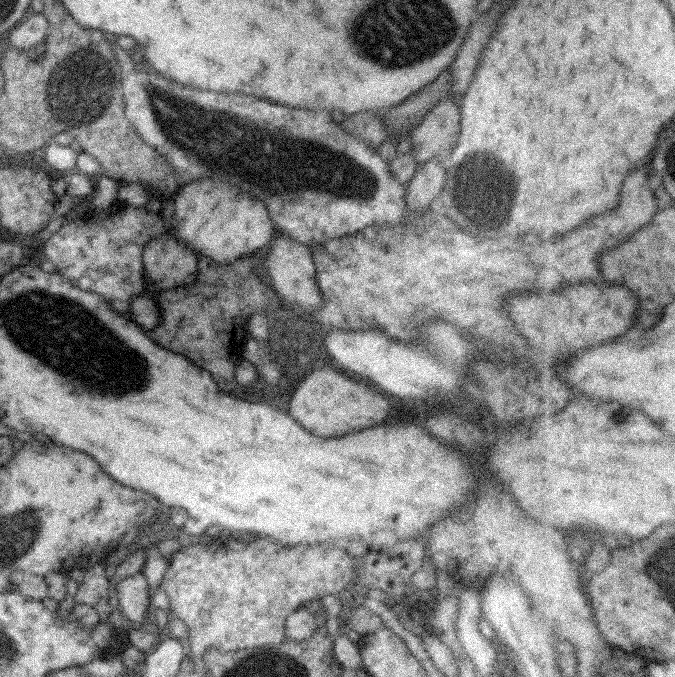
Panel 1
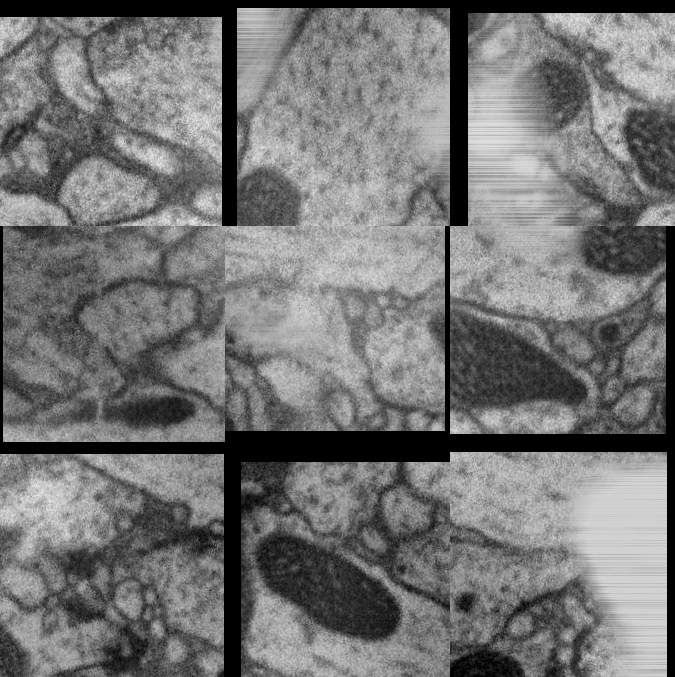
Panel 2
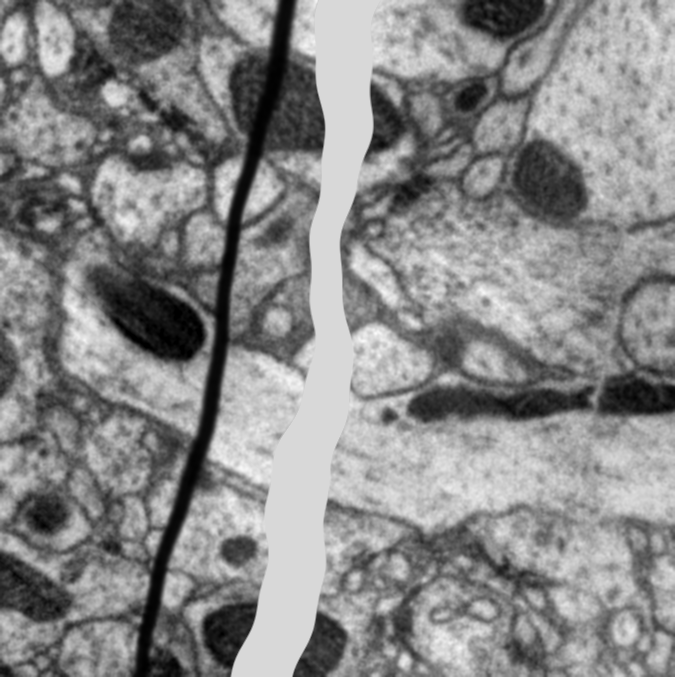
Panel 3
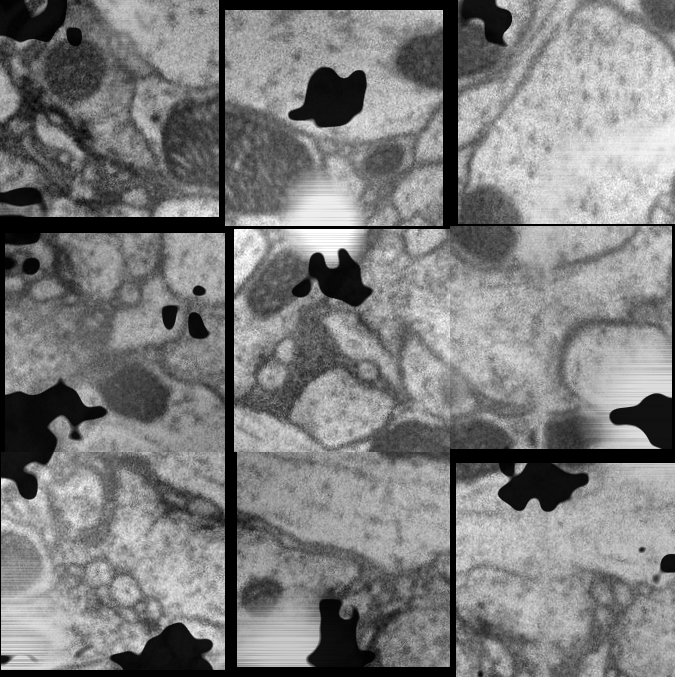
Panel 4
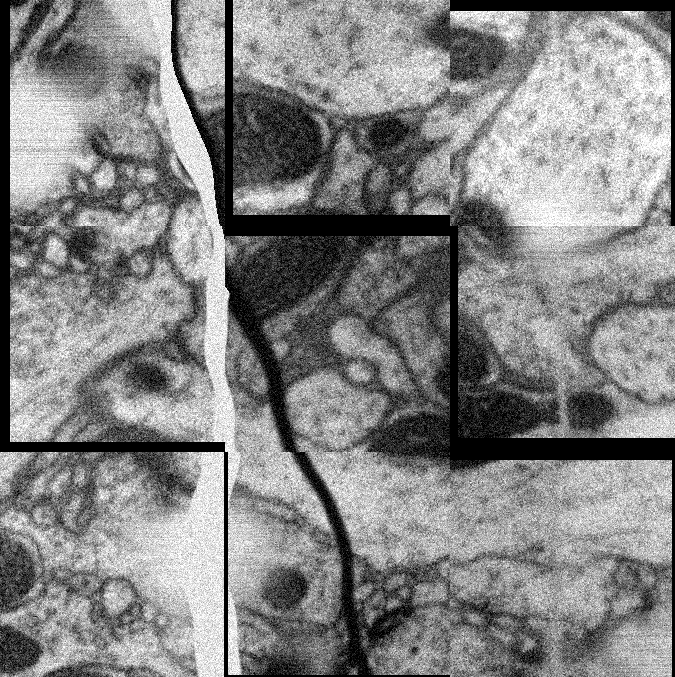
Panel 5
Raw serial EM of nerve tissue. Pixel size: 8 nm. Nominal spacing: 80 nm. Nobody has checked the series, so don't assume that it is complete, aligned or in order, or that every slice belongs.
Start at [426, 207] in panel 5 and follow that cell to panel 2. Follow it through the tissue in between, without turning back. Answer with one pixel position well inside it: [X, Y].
[634, 408]

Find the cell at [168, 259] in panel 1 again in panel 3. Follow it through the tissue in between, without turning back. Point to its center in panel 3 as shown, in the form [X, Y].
[207, 245]

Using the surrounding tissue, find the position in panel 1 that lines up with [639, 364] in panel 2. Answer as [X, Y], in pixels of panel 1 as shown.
[424, 156]

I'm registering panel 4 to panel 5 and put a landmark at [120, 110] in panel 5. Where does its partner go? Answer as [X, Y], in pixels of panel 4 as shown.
[108, 106]

